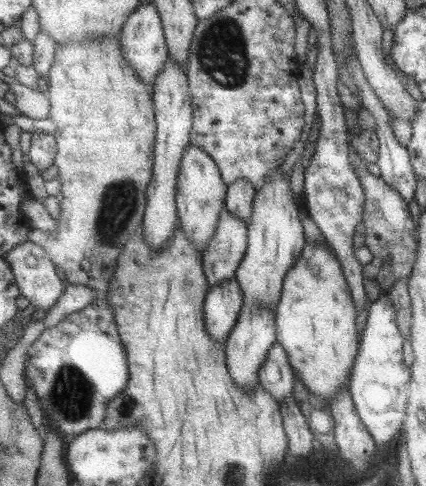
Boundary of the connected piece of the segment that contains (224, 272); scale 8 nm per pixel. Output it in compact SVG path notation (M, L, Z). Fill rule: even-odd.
M226 208L203 254L209 289L235 276L247 249L248 227Z

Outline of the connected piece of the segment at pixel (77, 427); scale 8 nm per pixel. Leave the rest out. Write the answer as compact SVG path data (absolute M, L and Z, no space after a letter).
M98 296L84 310L67 316L62 324L47 328L30 348L28 356L26 380L37 393L44 417L49 417L52 425L55 425L64 435L73 434L79 437L87 430L100 427L107 418L108 405L124 392L130 380L127 349L119 335L115 310L106 296Z

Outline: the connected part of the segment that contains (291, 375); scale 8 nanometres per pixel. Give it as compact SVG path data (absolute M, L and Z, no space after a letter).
M276 341L260 367L259 385L263 386L268 394L282 405L283 400L293 394L295 382L295 372L288 362L284 347Z

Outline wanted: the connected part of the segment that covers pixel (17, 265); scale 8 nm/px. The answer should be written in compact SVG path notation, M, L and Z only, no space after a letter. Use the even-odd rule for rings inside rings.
M28 239L11 250L10 260L23 294L37 309L50 308L64 296L64 280L58 276L57 263L48 250Z

